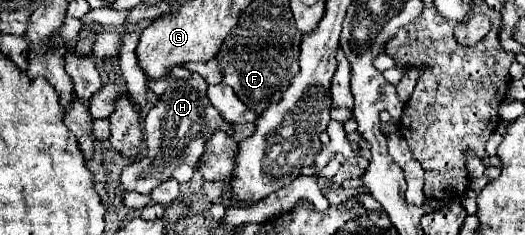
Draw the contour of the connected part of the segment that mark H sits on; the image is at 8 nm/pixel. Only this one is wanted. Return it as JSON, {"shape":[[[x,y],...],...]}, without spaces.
{"shape":[[[191,75],[189,79],[179,79],[173,81],[167,91],[161,95],[159,103],[147,113],[145,117],[145,155],[137,159],[127,159],[123,171],[121,171],[121,185],[127,191],[137,191],[137,193],[151,193],[155,187],[165,183],[167,179],[173,177],[173,171],[187,163],[187,165],[197,165],[201,155],[203,155],[203,145],[209,135],[213,135],[213,129],[221,125],[221,115],[217,115],[217,109],[211,107],[209,99],[205,99],[205,79],[201,75]]]}

